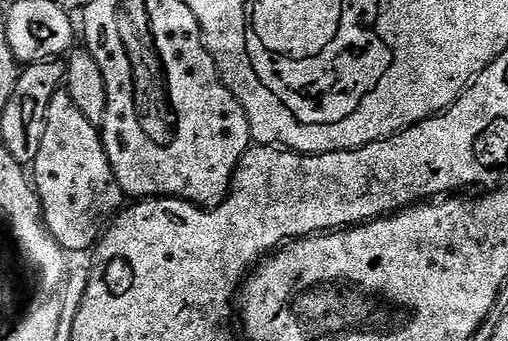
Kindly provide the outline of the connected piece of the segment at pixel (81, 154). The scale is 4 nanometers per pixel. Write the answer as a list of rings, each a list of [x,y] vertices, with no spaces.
[[[67,89],[57,90],[50,100],[50,108],[46,108],[46,132],[42,132],[42,148],[38,148],[34,169],[36,195],[40,198],[44,227],[47,228],[50,237],[65,252],[91,251],[100,241],[101,234],[114,215],[125,205],[126,195],[120,189],[104,151],[101,131],[94,124],[90,124],[90,120],[86,120],[82,112],[78,112],[78,107],[74,105],[74,100],[70,100]]]

